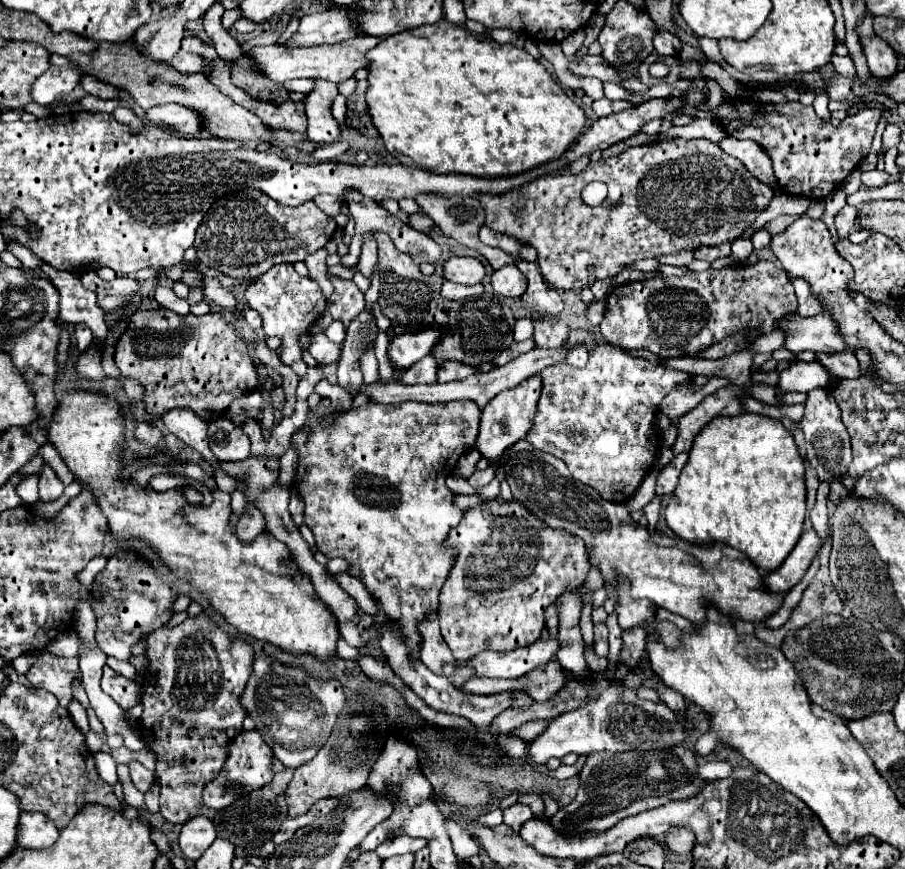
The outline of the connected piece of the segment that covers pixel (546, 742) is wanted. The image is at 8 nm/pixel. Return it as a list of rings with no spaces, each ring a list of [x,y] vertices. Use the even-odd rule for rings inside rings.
[[[607,685],[597,691],[597,695],[585,707],[571,713],[563,713],[549,721],[543,735],[539,735],[531,747],[529,757],[537,765],[545,765],[551,757],[563,759],[567,753],[589,755],[595,751],[651,751],[683,743],[685,723],[677,723],[673,711],[665,703],[653,703],[635,697],[633,689]]]

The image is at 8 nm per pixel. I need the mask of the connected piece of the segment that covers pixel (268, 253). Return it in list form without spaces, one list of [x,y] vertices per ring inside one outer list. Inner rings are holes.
[[[245,189],[237,191],[227,199],[217,201],[201,221],[195,237],[195,247],[197,247],[197,259],[229,277],[235,279],[255,279],[263,275],[265,271],[271,269],[271,265],[277,263],[297,263],[305,261],[307,255],[323,249],[327,241],[333,237],[337,231],[337,223],[333,217],[325,215],[315,203],[305,203],[299,207],[283,207],[277,205],[271,197],[267,197],[261,191],[255,189]]]

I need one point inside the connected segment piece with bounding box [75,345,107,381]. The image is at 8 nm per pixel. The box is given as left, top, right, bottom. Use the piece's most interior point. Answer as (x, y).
(89, 366)

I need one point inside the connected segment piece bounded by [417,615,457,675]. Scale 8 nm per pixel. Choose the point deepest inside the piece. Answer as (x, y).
(435, 654)

